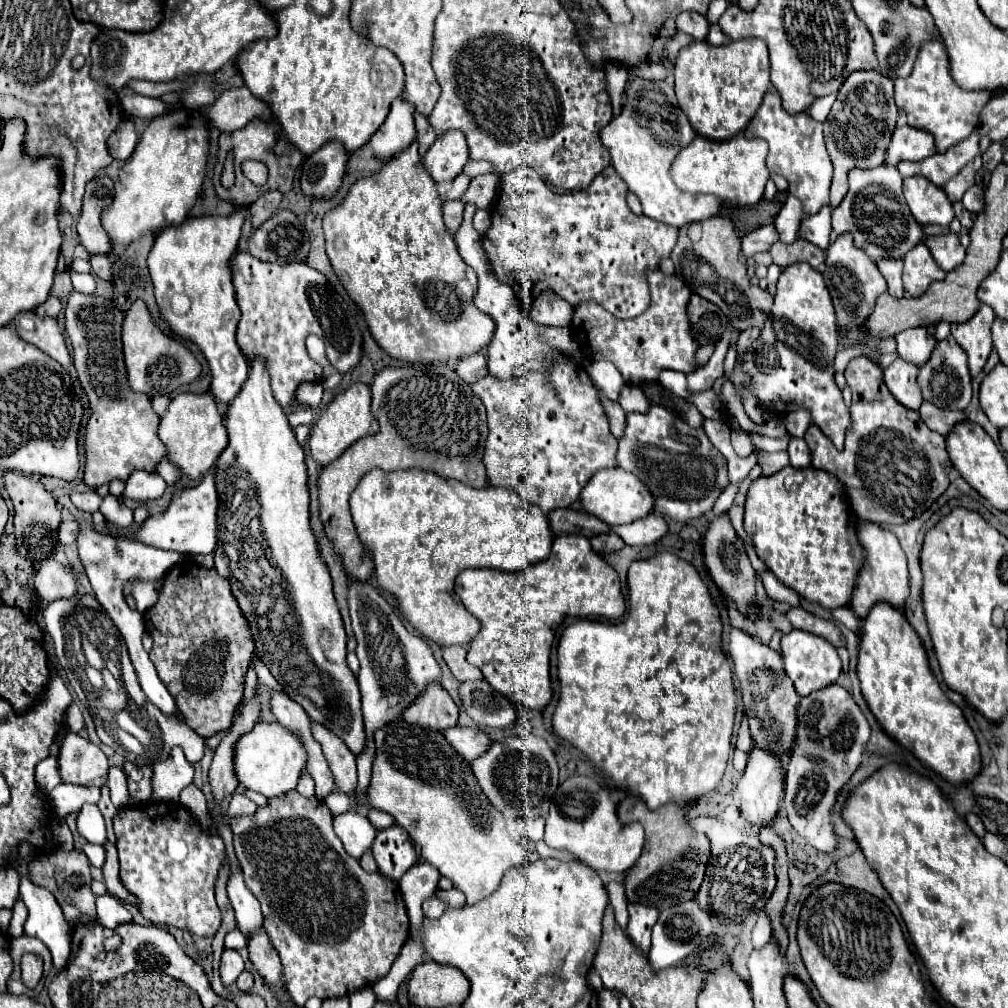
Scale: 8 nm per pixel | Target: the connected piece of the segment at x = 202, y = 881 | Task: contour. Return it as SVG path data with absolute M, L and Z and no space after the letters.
M159 803L159 813L153 819L153 805L149 807L129 807L121 809L115 817L115 835L117 835L117 851L121 865L121 881L123 885L139 897L139 911L153 925L175 925L179 929L187 929L199 937L213 937L221 925L221 909L215 901L215 881L225 855L225 845L219 835L207 833L189 811L181 805L165 805Z

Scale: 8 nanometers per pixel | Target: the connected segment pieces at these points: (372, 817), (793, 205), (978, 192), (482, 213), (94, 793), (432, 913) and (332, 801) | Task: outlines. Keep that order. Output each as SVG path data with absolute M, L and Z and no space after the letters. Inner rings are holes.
M369 809L369 821L377 827L377 829L383 829L383 827L391 827L395 821L393 817L389 817L387 813L381 813L379 809Z
M789 195L789 199L783 203L783 207L775 219L775 227L777 227L783 243L793 243L797 239L797 225L801 223L803 215L805 213L801 209L801 201L797 197Z
M971 185L963 195L963 205L969 213L979 213L983 209L983 189L977 185Z
M477 209L475 215L473 215L473 229L475 229L477 233L485 233L485 231L489 229L489 225L491 225L489 211L485 211L485 209Z
M61 783L53 793L49 793L49 803L59 817L67 817L69 813L79 813L85 803L99 801L101 787L81 787L81 785L67 785Z
M433 893L433 897L427 897L423 901L423 913L427 917L437 917L437 915L441 915L443 909L445 909L445 901L441 901L441 897L437 897L437 893Z
M337 789L325 799L325 803L329 805L329 809L331 809L333 815L341 815L341 813L353 809L353 801L351 801L351 797L349 797L349 795L343 795L343 793L337 791Z

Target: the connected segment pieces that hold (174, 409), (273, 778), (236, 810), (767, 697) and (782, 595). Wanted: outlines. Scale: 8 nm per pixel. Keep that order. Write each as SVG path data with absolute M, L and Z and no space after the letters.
M179 393L167 407L159 425L159 439L169 451L169 461L181 467L183 475L191 479L203 477L223 453L227 445L227 433L223 425L225 411L211 393Z
M259 721L251 733L241 737L235 745L235 771L239 781L265 797L279 797L293 791L301 779L301 771L307 767L307 751L301 737L283 727L281 723Z
M235 793L231 803L229 803L229 817L237 817L237 815L253 815L259 807L249 799L245 797L243 793Z
M731 629L729 633L729 657L733 661L735 675L741 683L745 715L749 721L749 733L757 747L779 755L781 765L789 763L793 745L797 739L797 705L801 697L793 689L785 667L781 665L781 655L759 639L743 633L741 629Z
M769 571L769 573L761 573L761 579L763 579L763 587L765 587L765 591L767 591L767 595L769 595L771 599L789 603L791 607L801 605L799 595L797 595L793 589L789 589L787 585L783 585L771 571Z

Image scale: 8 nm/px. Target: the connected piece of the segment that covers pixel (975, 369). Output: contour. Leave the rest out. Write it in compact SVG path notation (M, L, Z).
M981 305L979 311L967 323L951 325L951 335L957 339L959 347L967 353L971 377L979 375L979 371L985 367L987 357L993 349L993 343L991 343L993 319L995 319L993 309L989 305Z

